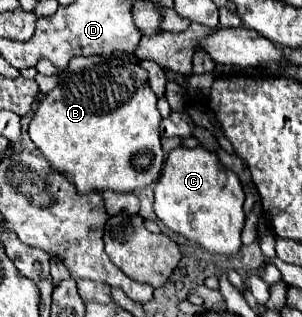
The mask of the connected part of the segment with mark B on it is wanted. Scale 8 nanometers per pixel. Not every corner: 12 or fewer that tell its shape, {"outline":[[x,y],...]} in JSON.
{"outline":[[126,53],[74,57],[28,135],[80,193],[160,177],[162,117]]}

